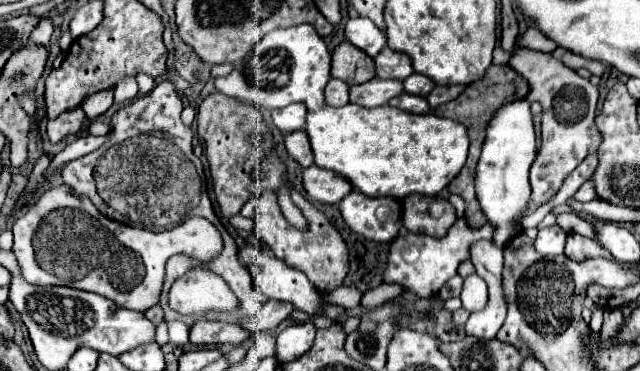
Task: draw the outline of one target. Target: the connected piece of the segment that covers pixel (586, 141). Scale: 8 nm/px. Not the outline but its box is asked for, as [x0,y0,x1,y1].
[509,49,601,205]

